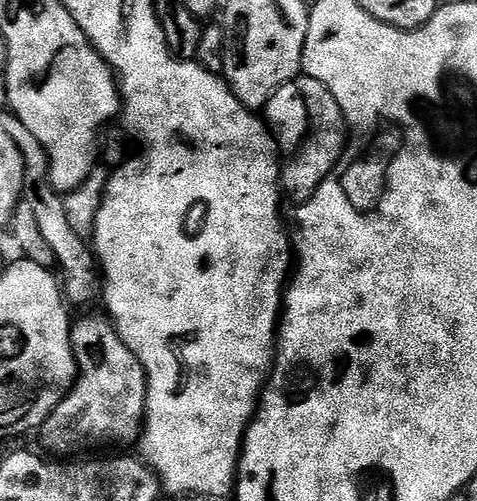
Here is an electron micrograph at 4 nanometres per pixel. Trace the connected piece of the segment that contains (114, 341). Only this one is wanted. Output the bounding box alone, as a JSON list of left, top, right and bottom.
[41,315,147,457]

